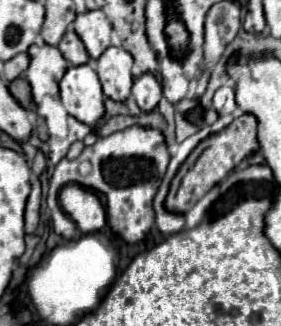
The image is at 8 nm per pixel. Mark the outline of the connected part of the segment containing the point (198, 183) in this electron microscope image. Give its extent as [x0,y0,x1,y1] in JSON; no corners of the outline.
[165,114,259,214]

